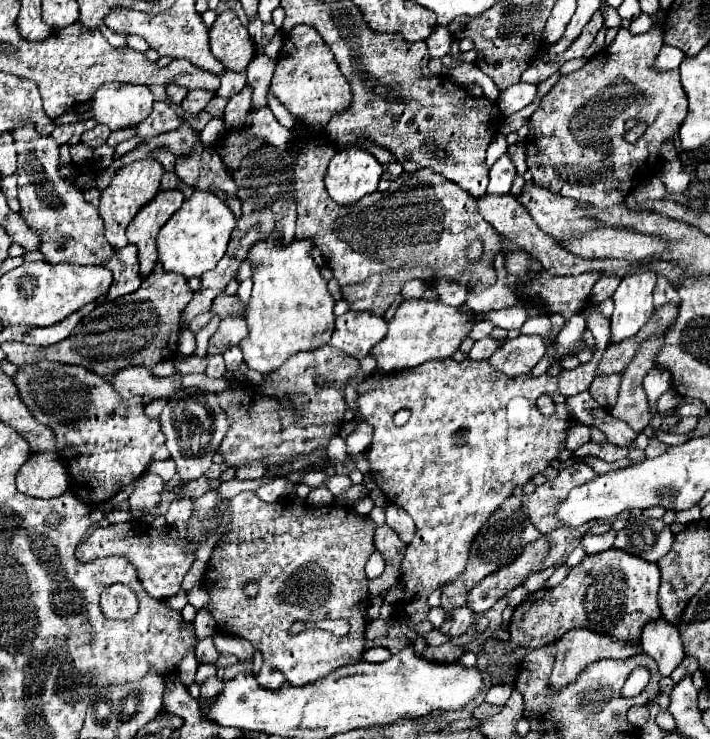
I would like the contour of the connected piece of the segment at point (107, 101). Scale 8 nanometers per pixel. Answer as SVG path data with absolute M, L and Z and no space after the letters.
M107 83L93 95L93 117L111 131L129 129L145 121L153 109L153 93L145 85Z

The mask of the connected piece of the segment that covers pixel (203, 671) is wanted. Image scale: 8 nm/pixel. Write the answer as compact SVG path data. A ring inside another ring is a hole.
M199 664L196 675L195 675L195 682L201 685L205 682L210 676L216 674L216 668L211 664Z

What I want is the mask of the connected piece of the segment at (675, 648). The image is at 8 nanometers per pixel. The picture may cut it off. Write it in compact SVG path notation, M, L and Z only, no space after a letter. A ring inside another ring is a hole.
M659 617L657 621L649 621L641 633L643 651L653 657L659 665L661 675L671 675L673 669L683 661L683 645L677 627Z

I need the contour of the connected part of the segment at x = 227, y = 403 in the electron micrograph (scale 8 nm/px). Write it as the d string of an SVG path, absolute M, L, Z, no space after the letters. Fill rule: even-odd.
M325 345L309 353L293 355L279 371L265 375L261 387L217 393L231 419L231 429L219 449L225 463L229 467L239 467L263 459L267 465L281 465L289 457L327 449L331 437L339 433L343 423L345 399L341 393L357 369L359 361L355 357ZM239 397L255 399L243 403ZM295 411L303 411L303 417L295 419Z

